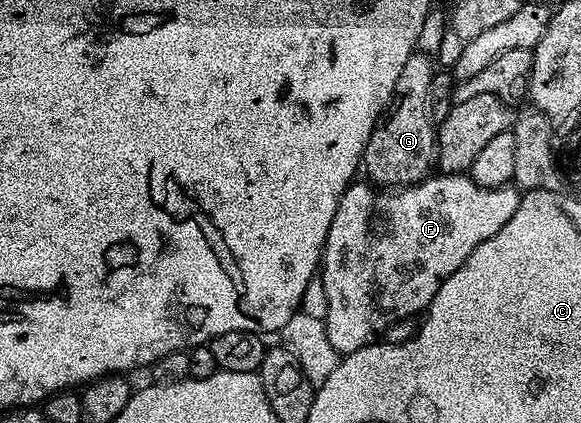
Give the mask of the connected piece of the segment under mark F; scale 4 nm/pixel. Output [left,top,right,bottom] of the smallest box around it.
[318,173,522,355]

